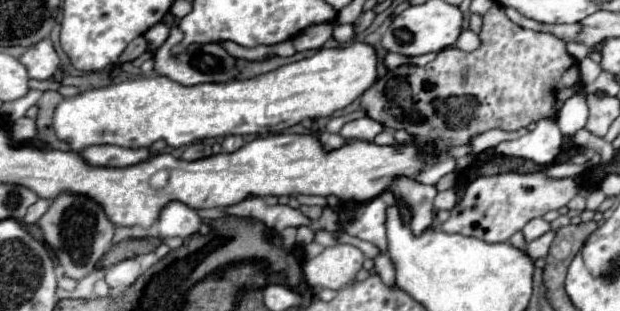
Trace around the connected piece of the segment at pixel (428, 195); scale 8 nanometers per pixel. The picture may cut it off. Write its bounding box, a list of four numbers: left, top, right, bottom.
[391,178,437,234]

